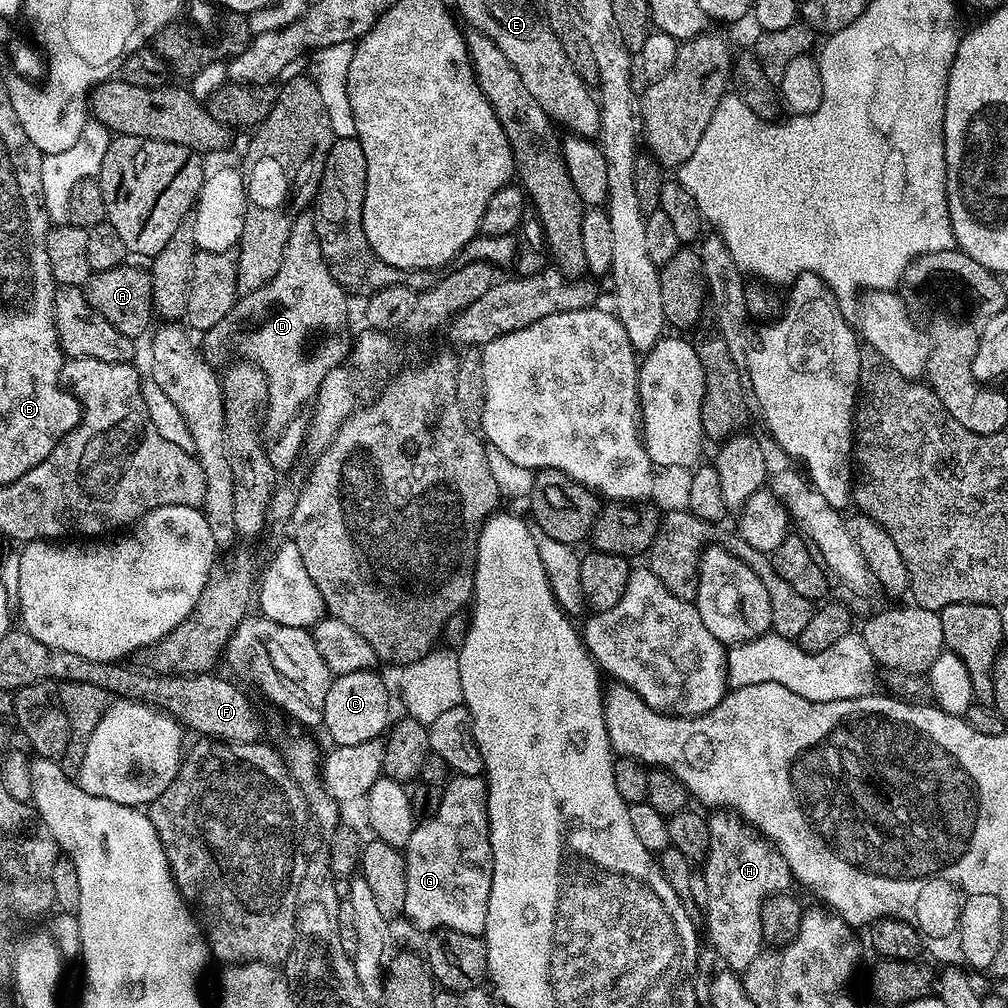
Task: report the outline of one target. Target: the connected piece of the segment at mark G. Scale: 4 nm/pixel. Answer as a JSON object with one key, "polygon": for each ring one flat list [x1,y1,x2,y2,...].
{"polygon":[[453,775,443,785,442,806,434,818,419,821,410,834,410,842,402,850,406,866,406,906,404,916,424,934,437,928,458,930,462,934,483,937,486,930,486,910,490,906,492,881,492,847,488,833,488,785,483,775]]}

